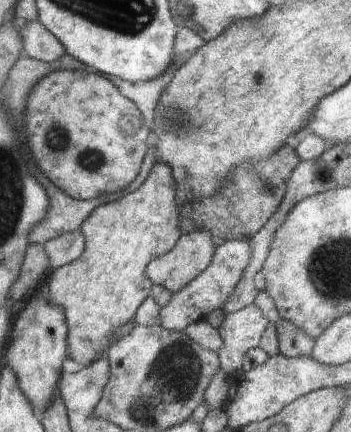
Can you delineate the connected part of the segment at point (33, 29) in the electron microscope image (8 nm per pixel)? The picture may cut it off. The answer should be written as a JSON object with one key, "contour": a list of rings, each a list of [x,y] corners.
{"contour":[[[38,20],[27,21],[23,26],[21,42],[26,56],[45,63],[61,60],[61,56],[67,54],[63,42],[53,36]]]}

